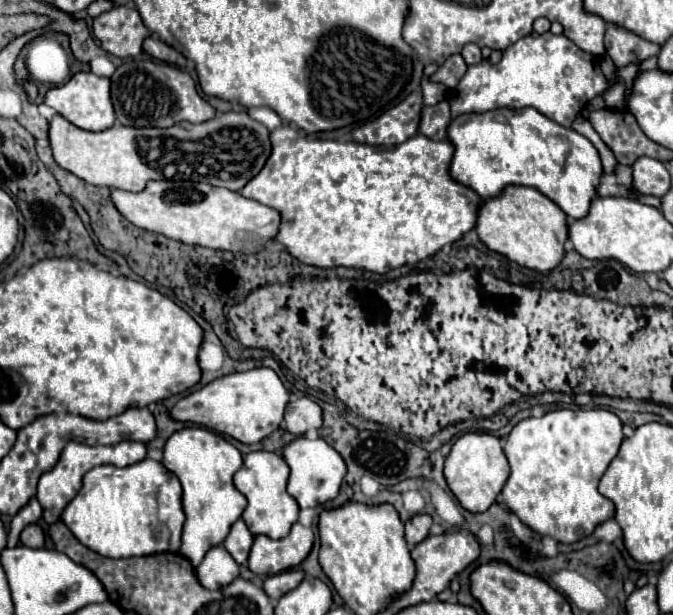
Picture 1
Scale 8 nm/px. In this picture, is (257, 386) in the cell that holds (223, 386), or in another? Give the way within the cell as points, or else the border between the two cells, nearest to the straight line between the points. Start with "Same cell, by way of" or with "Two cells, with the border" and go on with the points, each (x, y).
Same cell, by way of (226, 382)

